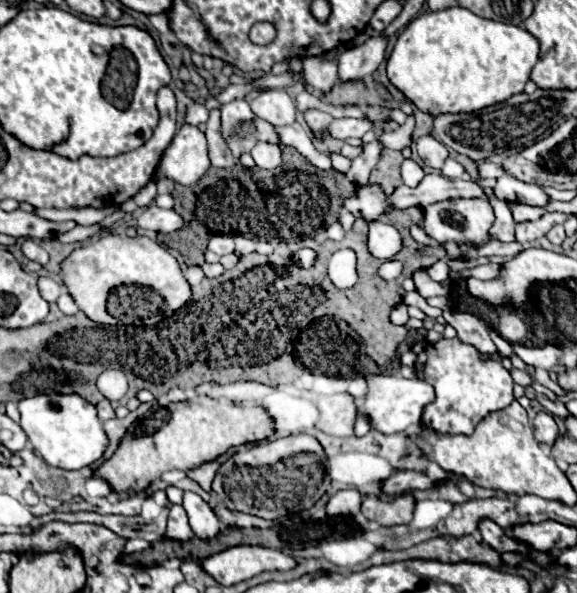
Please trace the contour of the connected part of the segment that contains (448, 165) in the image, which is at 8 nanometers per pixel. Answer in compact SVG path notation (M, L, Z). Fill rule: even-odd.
M446 159L440 171L442 171L442 175L448 177L448 179L460 179L462 173L464 173L464 167L462 167L460 163L456 163L454 159Z

